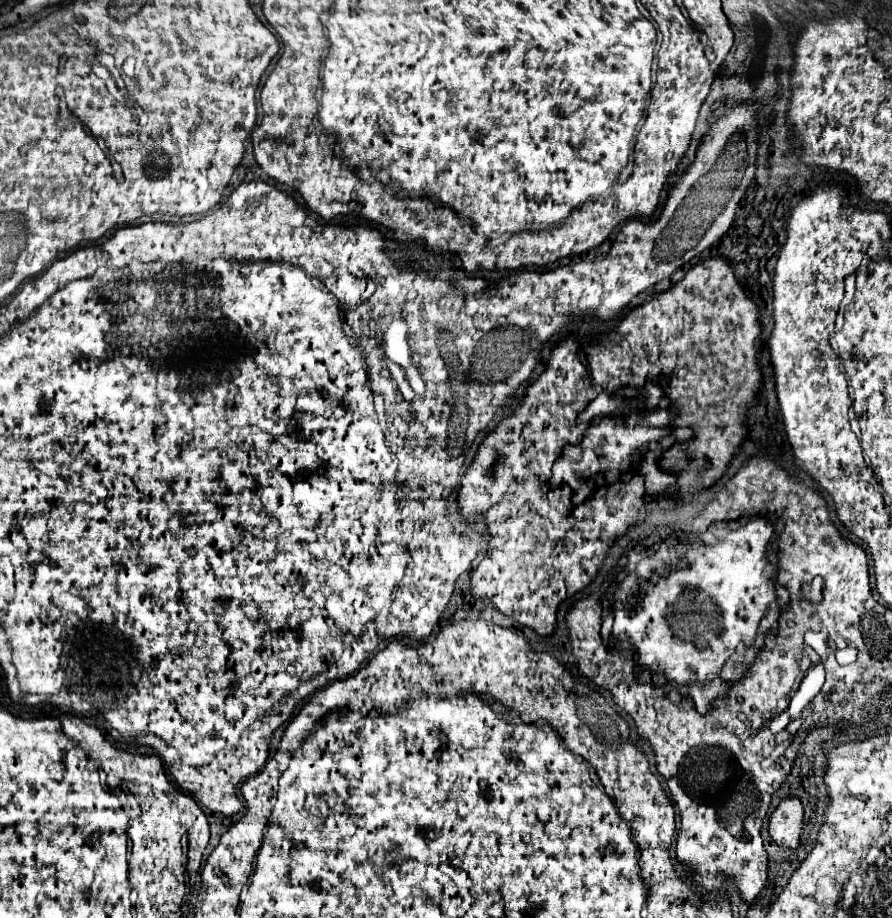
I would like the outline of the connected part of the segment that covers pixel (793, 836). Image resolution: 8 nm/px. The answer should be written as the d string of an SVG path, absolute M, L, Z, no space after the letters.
M786 797L770 817L770 837L778 847L796 849L804 827L804 809L798 797Z

